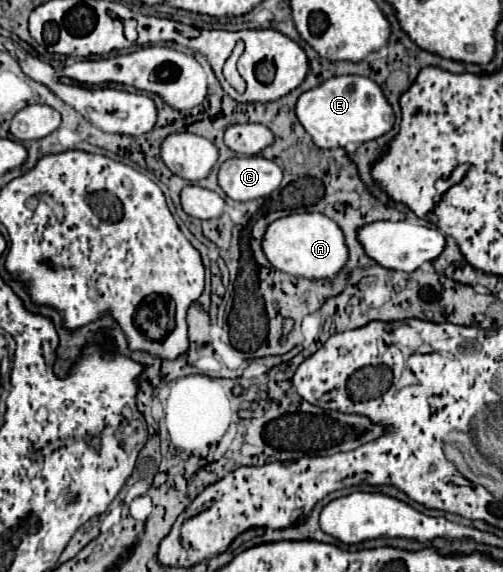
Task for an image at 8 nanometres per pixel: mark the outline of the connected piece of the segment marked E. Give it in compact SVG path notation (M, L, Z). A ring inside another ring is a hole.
M359 75L331 77L331 81L303 93L297 101L297 117L321 149L345 149L349 145L369 143L389 133L395 125L395 111L385 99L381 87L369 77Z

